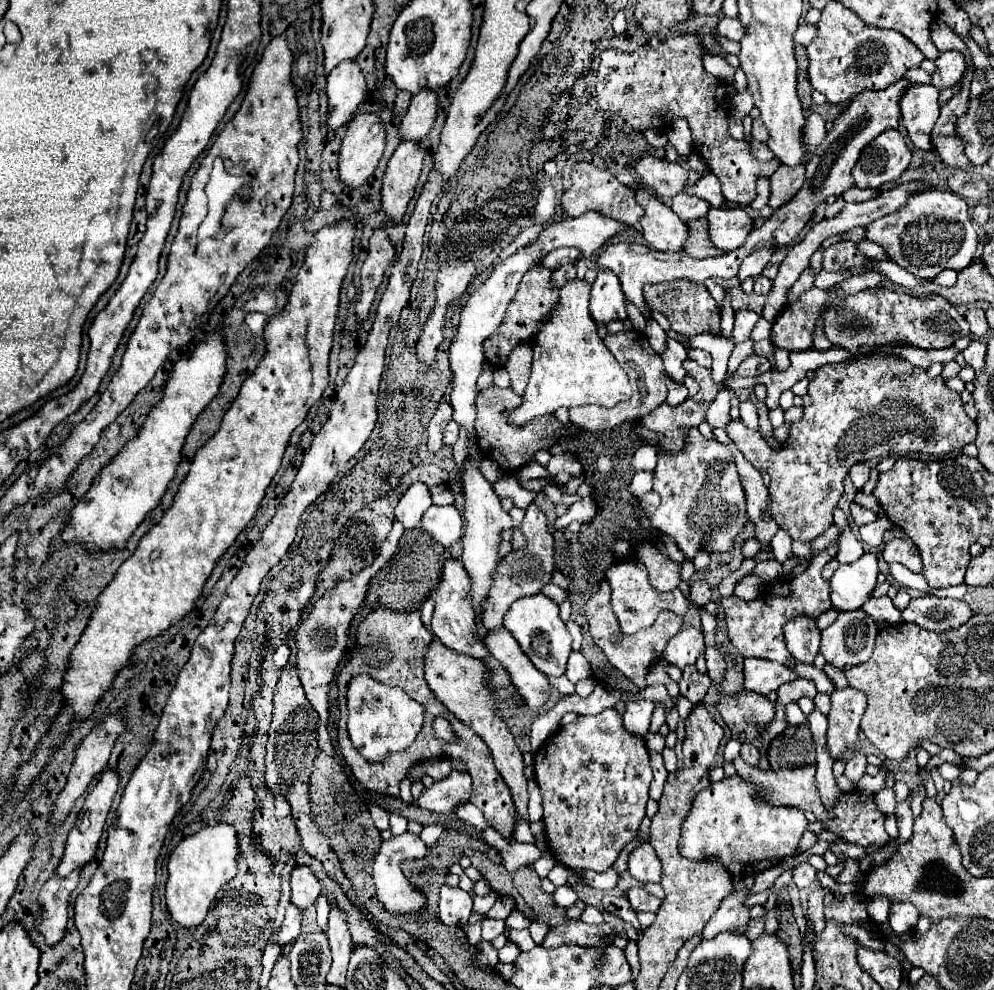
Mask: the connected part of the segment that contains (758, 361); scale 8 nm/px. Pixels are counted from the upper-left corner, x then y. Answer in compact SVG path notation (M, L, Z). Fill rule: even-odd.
M750 355L748 359L742 361L742 365L738 369L738 375L740 377L756 377L756 375L762 375L766 371L770 371L770 363L764 357Z

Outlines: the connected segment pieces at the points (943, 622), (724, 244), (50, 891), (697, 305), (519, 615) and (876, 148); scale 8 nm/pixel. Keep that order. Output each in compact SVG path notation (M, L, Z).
M924 595L910 601L910 605L902 611L902 621L916 623L922 629L942 633L964 625L972 615L974 613L966 601Z
M740 207L736 209L710 209L708 215L708 231L710 231L710 241L714 243L714 247L724 249L724 251L732 251L736 247L740 247L748 233L752 231L754 221L748 217L748 213Z
M72 871L66 879L58 879L52 875L46 885L42 887L38 901L40 901L40 925L36 931L44 937L46 945L56 945L66 933L68 921L68 897L78 885L80 871Z
M680 279L680 281L662 283L662 285L646 285L644 299L652 311L662 313L670 321L672 329L684 337L694 337L698 333L720 335L720 313L716 309L716 301L710 297L704 283Z
M532 595L530 599L520 599L506 613L504 627L512 633L524 655L540 673L544 673L546 677L560 677L566 673L566 661L572 651L572 637L566 631L566 625L558 615L558 605L552 599L548 599L546 595Z
M888 129L868 143L852 171L856 187L878 189L884 183L896 181L908 167L912 151L896 129Z

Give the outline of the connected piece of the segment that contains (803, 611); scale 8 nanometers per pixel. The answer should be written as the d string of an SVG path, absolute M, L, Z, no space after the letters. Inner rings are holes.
M824 549L822 553L816 555L816 559L808 565L808 569L792 579L792 597L782 599L776 595L770 595L770 591L764 591L758 599L754 601L744 601L736 595L722 599L722 609L726 613L726 625L728 625L728 635L732 645L744 655L744 657L758 657L758 659L770 659L778 663L786 663L792 659L786 651L786 641L782 635L782 625L788 619L794 617L818 617L824 611L830 609L830 583L822 579L820 571L822 567L832 559L834 555Z

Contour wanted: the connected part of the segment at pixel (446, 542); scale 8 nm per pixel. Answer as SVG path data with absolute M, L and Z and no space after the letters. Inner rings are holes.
M432 505L426 515L422 515L422 529L428 533L436 543L442 547L450 547L462 537L462 515L454 505L448 507L436 507Z

